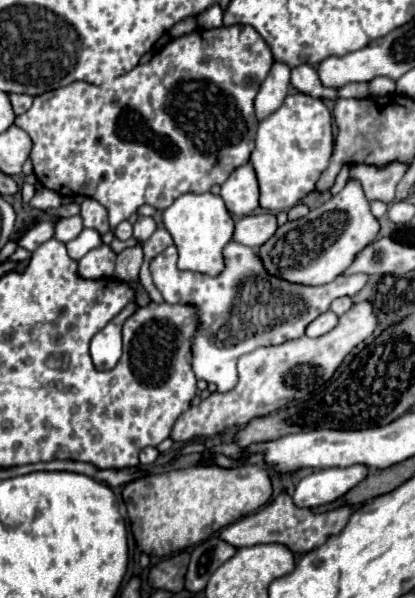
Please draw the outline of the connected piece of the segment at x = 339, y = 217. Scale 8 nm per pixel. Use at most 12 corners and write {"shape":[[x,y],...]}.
{"shape":[[350,180],[258,248],[270,274],[336,280],[380,224]]}

